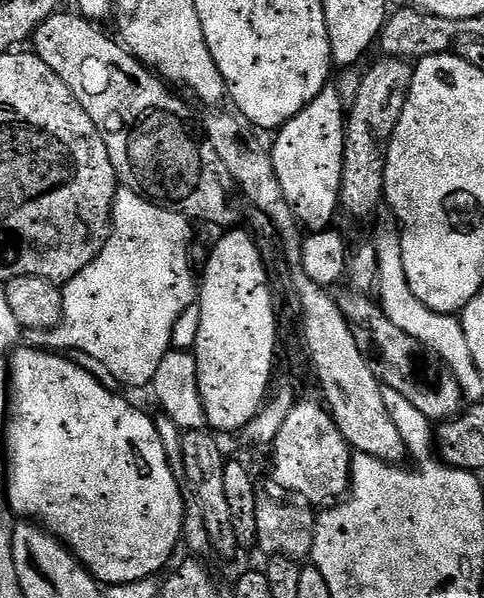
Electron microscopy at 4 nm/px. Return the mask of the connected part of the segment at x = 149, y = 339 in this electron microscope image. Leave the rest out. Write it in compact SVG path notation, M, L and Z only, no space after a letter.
M117 187L108 240L94 262L63 285L62 319L47 333L47 347L69 353L80 351L94 363L101 364L118 383L128 388L147 389L158 370L158 362L162 362L172 348L172 331L178 314L198 300L197 281L192 281L188 273L188 227L187 216L169 212L167 208L134 194L134 190Z

